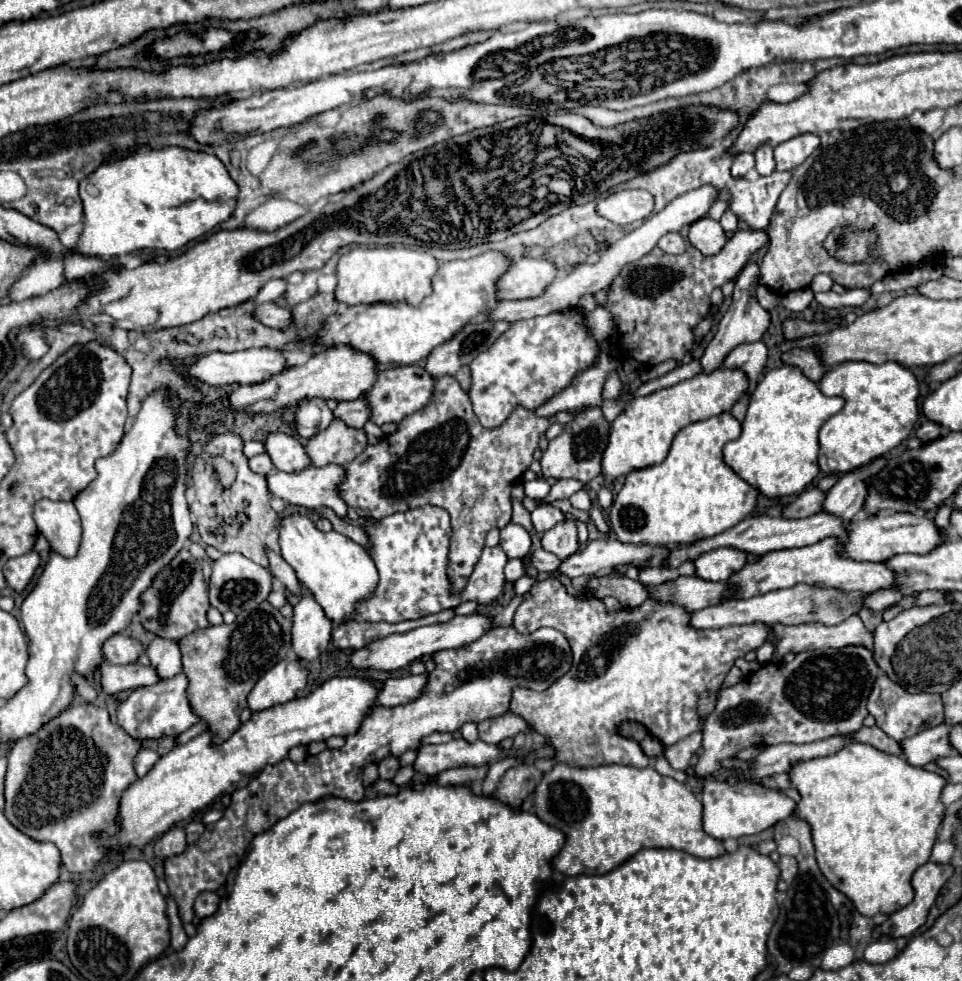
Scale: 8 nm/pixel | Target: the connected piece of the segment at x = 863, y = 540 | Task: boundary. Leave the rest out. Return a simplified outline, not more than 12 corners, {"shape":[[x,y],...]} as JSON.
{"shape":[[888,512],[848,522],[844,556],[886,562],[944,542],[930,518]]}

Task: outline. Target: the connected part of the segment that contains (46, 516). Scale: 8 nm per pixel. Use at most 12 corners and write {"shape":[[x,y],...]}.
{"shape":[[38,500],[34,520],[58,554],[76,556],[82,526],[72,502]]}

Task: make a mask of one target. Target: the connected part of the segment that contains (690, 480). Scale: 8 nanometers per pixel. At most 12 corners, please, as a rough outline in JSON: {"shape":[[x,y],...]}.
{"shape":[[730,412],[684,426],[632,470],[616,538],[692,544],[748,518],[760,492],[726,466]]}

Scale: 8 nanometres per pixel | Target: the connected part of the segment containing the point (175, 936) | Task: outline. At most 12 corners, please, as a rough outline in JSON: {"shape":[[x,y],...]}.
{"shape":[[168,896],[172,948],[182,950],[188,936],[182,928],[176,902]]}

